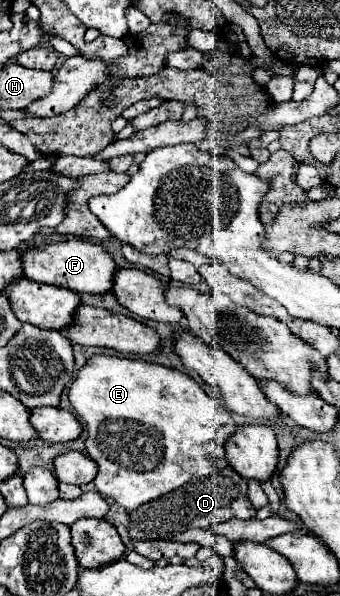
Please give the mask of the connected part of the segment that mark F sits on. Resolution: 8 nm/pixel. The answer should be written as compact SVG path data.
M70 238L62 242L48 242L34 248L26 248L22 252L22 274L28 280L40 284L62 286L74 292L90 292L90 294L104 294L112 288L116 264L108 252L104 252L98 244Z

